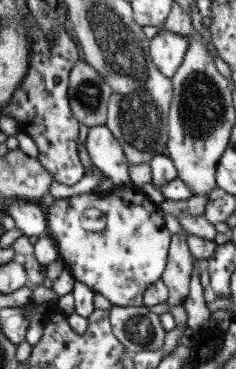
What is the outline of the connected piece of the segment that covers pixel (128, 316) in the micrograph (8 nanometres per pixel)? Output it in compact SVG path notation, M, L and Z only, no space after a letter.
M111 306L108 319L113 336L127 353L149 352L163 346L165 332L160 326L159 315L140 307Z

